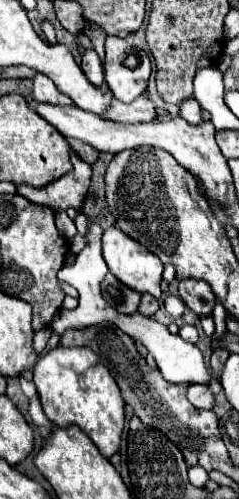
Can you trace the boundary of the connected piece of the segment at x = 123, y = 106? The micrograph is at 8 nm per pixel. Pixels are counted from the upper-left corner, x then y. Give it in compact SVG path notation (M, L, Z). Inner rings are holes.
M142 95L132 103L122 103L114 99L104 119L120 123L150 123L156 119L156 105L148 95Z

